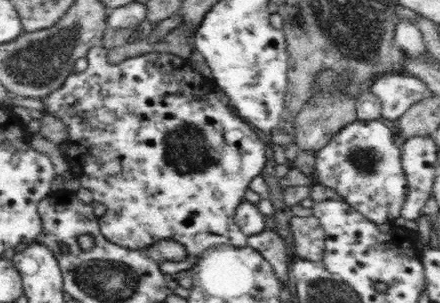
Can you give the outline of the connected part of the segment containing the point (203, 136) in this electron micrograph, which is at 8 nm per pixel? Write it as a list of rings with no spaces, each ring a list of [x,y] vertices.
[[[103,43],[93,46],[86,55],[88,67],[82,72],[74,71],[67,77],[63,87],[43,98],[43,109],[41,109],[44,117],[54,117],[66,127],[66,140],[63,142],[63,147],[58,146],[58,149],[59,155],[67,161],[72,175],[78,178],[82,187],[91,191],[95,201],[106,205],[105,215],[99,217],[100,228],[106,239],[131,251],[151,251],[153,247],[161,245],[161,240],[179,244],[185,249],[183,259],[161,259],[157,263],[160,272],[167,277],[173,277],[184,269],[191,269],[199,261],[203,252],[209,248],[225,244],[239,248],[247,246],[248,236],[237,225],[234,213],[251,181],[261,176],[261,171],[265,169],[267,144],[260,133],[256,133],[247,123],[243,123],[239,116],[235,115],[236,112],[232,107],[221,103],[215,95],[216,91],[209,87],[209,80],[191,65],[189,57],[183,57],[170,50],[155,50],[136,54],[135,57],[113,65],[107,62],[106,50]]]

